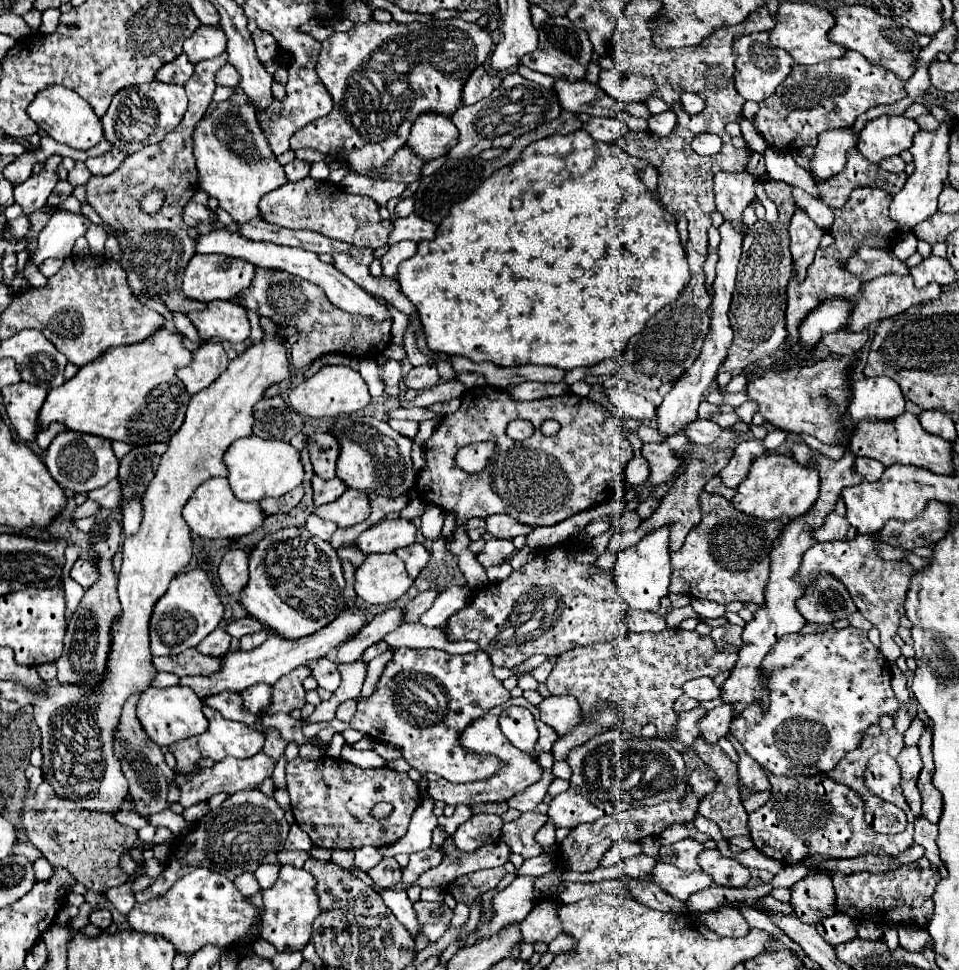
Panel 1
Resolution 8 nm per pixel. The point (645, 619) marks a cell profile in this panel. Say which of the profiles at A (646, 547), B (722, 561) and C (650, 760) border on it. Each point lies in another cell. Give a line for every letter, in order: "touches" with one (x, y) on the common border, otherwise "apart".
A: touches (641, 609)
B: apart
C: apart

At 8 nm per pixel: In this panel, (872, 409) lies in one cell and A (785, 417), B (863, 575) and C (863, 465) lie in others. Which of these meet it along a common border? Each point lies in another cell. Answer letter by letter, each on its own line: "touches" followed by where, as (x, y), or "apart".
A: touches (848, 403)
B: apart
C: apart

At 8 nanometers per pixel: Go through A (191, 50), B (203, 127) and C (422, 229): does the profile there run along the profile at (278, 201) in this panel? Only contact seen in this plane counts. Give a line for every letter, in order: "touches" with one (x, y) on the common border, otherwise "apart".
A: apart
B: touches (266, 194)
C: touches (389, 233)

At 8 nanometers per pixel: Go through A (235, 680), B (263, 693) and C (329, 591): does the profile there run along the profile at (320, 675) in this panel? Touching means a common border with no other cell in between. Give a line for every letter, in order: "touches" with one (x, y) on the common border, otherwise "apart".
A: touches (314, 658)
B: apart
C: apart

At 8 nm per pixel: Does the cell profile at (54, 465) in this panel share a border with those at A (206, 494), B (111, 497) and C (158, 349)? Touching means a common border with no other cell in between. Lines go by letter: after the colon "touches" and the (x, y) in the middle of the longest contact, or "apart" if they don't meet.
A: apart
B: touches (103, 485)
C: touches (88, 432)

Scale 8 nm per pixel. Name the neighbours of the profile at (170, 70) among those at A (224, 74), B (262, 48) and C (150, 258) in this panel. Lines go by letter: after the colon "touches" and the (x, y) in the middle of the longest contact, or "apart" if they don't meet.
A: apart
B: apart
C: touches (190, 76)

